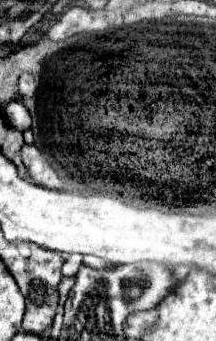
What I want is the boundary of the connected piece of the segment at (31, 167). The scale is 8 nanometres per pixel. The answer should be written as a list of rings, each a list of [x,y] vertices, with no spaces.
[[[25,145],[21,155],[33,183],[49,187],[49,189],[59,189],[59,191],[63,189],[63,181],[57,177],[57,173],[51,169],[51,165],[43,159],[43,155],[35,147]]]

